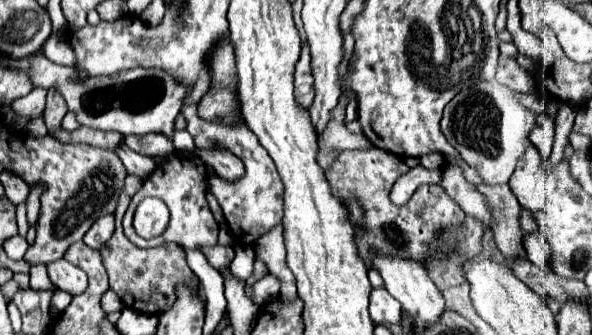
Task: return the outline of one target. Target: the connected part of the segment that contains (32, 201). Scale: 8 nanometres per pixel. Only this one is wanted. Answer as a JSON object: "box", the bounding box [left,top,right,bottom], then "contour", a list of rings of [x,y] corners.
{"box":[26,186,44,226],"contour":[[[34,186],[34,188],[30,188],[30,196],[28,196],[28,202],[26,202],[30,226],[36,226],[38,212],[40,212],[40,194],[42,194],[42,192],[44,192],[44,186]]]}

